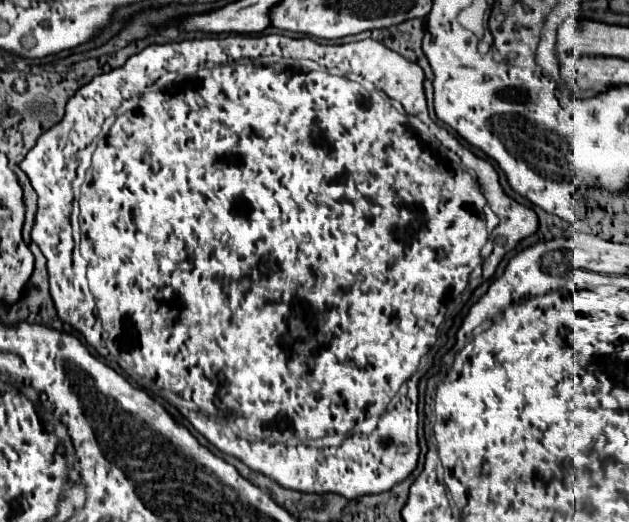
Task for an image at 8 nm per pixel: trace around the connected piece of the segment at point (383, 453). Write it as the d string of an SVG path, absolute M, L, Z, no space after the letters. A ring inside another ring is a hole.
M230 34L230 35L229 35L229 36L227 36L227 37L225 37L225 39L209 39L209 37L205 37L205 39L193 39L193 41L183 41L183 43L169 43L169 45L149 45L149 47L147 47L147 49L143 49L143 51L141 51L141 53L137 53L137 55L133 55L133 57L129 57L129 59L127 59L127 63L125 63L125 65L123 65L123 67L119 67L119 69L113 69L113 71L109 71L109 73L103 73L103 75L97 75L97 77L95 77L95 79L93 79L93 81L91 81L91 83L89 83L89 85L85 85L85 87L81 87L81 89L79 89L79 93L77 93L77 95L73 95L73 97L71 97L71 99L69 99L69 103L67 103L67 109L65 109L65 117L63 117L63 119L61 119L61 121L59 121L59 123L57 123L57 125L55 125L55 127L53 127L53 129L49 129L49 131L45 131L45 133L43 133L43 135L41 135L41 137L39 137L39 139L37 139L37 145L35 145L35 147L33 147L33 149L31 149L31 151L29 151L29 153L27 153L27 157L25 157L25 159L23 159L23 161L21 161L21 169L23 169L23 171L25 171L25 173L27 173L27 177L29 177L29 179L31 179L31 185L33 185L33 189L35 189L35 191L37 191L37 195L39 195L39 209L37 209L37 217L35 217L35 225L33 225L33 231L31 231L31 239L33 239L33 241L35 241L35 243L37 243L37 247L39 247L39 249L41 249L41 253L43 253L43 255L44 255L44 256L45 256L45 258L46 258L46 260L47 260L47 269L49 269L49 285L51 285L51 297L53 297L53 301L55 301L55 307L57 307L57 313L59 313L59 317L61 317L61 321L65 321L65 323L69 323L69 325L71 325L71 326L72 326L72 327L73 327L73 328L74 328L74 329L77 329L77 331L79 331L79 333L81 333L81 334L82 334L82 335L83 335L83 336L84 336L84 337L85 337L85 339L86 339L86 341L87 341L87 342L88 342L88 343L89 343L89 344L90 344L90 345L91 345L91 346L93 346L93 347L95 347L95 348L96 348L96 349L97 349L97 351L98 351L98 352L99 352L99 353L100 353L100 352L101 352L101 355L107 355L107 349L109 349L109 357L113 357L113 361L117 361L117 363L119 363L119 365L121 365L121 367L123 367L123 369L127 369L127 371L129 371L129 375L135 375L135 377L137 377L137 379L139 379L139 385L141 385L141 387L145 387L145 389L147 389L147 391L151 391L151 393L153 393L153 395L159 395L159 397L165 397L165 401L169 401L169 403L171 403L171 405L173 405L173 407L177 407L177 409L179 409L179 411L181 411L181 415L183 415L183 417L185 417L185 419L189 419L189 421L191 421L191 425L193 425L193 427L195 427L195 429L197 429L197 431L199 431L199 433L201 433L201 435L203 435L203 437L205 437L205 439L207 439L207 441L209 441L209 443L213 443L213 445L215 445L215 447L217 447L217 449L219 449L219 451L221 451L221 453L227 453L227 455L233 455L233 457L237 457L237 459L241 459L241 461L243 461L243 463L245 463L245 465L247 465L247 467L251 467L251 469L253 469L253 471L259 471L259 473L263 473L263 475L267 475L267 477L271 477L271 479L273 479L273 481L277 481L277 483L279 483L279 485L283 485L283 487L291 487L291 489L301 489L301 491L305 491L305 493L339 493L339 495L343 495L343 497L345 497L345 499L355 499L355 497L361 497L361 495L371 495L371 493L383 493L383 491L389 491L389 489L391 489L391 487L393 487L393 485L397 485L397 483L401 483L401 481L403 481L403 479L407 479L407 475L409 475L409 473L411 473L411 471L413 471L413 469L415 469L415 465L417 465L417 457L419 457L419 445L417 445L417 425L419 425L419 415L418 415L418 383L419 383L419 381L420 381L420 379L421 379L421 378L422 378L422 377L423 377L423 376L424 376L424 375L425 375L425 373L426 373L426 372L427 372L427 371L428 371L428 370L429 370L429 368L430 368L430 367L431 367L431 366L432 366L432 364L433 364L433 357L434 357L434 355L435 355L435 351L432 351L432 352L431 352L431 353L429 353L429 354L428 354L428 355L426 355L426 356L425 356L425 357L423 357L423 355L425 355L425 353L427 353L427 351L429 351L429 349L431 349L431 347L433 347L433 345L435 345L435 341L437 341L437 331L439 331L439 327L441 327L441 323L443 323L443 319L445 319L445 299L449 299L449 293L451 293L451 289L453 289L453 287L467 287L467 281L469 281L469 273L471 273L471 271L473 271L473 269L474 269L474 271L473 271L473 272L472 272L472 273L471 273L471 275L470 275L470 278L476 278L476 277L481 277L481 275L482 275L482 276L483 276L483 278L484 278L484 279L486 279L486 280L487 280L487 279L490 279L490 278L492 278L492 277L493 277L493 276L494 276L494 274L495 274L495 269L497 269L497 265L499 265L499 261L501 261L501 259L503 259L503 255L505 255L505 253L509 253L509 251L513 251L513 249L515 249L515 245L517 245L517 243L519 243L519 241L521 241L521 239L523 239L523 237L529 237L529 235L533 235L533 233L535 233L535 231L537 231L537 213L535 213L535 211L533 211L533 209L531 209L531 207L525 207L525 205L521 205L521 203L517 203L517 201L515 201L515 199L511 199L511 197L509 197L509 195L507 195L507 193L505 193L505 191L503 191L503 187L501 187L501 183L499 183L499 173L497 173L497 171L495 171L495 169L493 169L493 167L491 167L491 163L489 163L489 161L485 161L485 159L481 159L481 157L477 157L477 155L473 155L473 153L471 153L471 151L469 151L469 149L467 149L467 147L463 147L463 145L461 145L461 143L459 143L459 141L458 141L458 140L457 140L457 139L455 139L455 137L453 137L453 135L452 135L452 134L450 134L450 133L449 133L449 132L448 132L448 131L447 131L447 129L445 129L445 128L444 128L444 127L441 127L441 126L440 126L440 125L439 125L439 124L436 124L436 122L435 122L435 121L433 121L433 120L432 120L432 119L431 119L431 117L429 117L429 111L428 111L428 108L427 108L427 104L426 104L426 97L425 97L425 93L423 93L423 71L421 71L421 67L419 67L419 65L417 65L417 63L411 63L411 61L407 61L407 59L405 59L405 57L401 57L401 55L397 55L397 53L393 53L393 51L389 51L389 49L387 49L387 47L385 47L385 45L383 45L383 43L377 43L377 41L373 41L373 39L365 39L365 41L357 41L357 43L347 43L347 45L319 45L319 43L317 43L317 41L314 41L314 40L313 40L313 39L311 39L311 38L310 38L310 37L303 37L303 38L301 38L301 39L297 39L297 38L291 38L291 37L288 37L288 36L285 36L285 35L283 35L283 34L282 34L282 35L281 35L281 34L271 34L271 35L260 35L260 36L253 36L253 35L247 35L247 34L246 34L246 35L245 35L245 34L242 34L242 35L241 35L241 34ZM134 95L138 95L138 96L139 96L139 97L141 97L141 99L139 99L139 109L135 109L135 111L127 111L127 113L125 113L125 115L119 115L119 117L117 117L117 121L115 121L115 123L113 123L113 127L111 127L111 129L109 129L109 135L107 135L107 139L105 139L105 143L99 143L99 145L97 145L97 141L93 141L93 139L95 139L95 137L97 137L97 135L99 135L99 131L101 131L101 125L103 125L103 123L105 123L105 119L107 119L107 117L111 117L111 115L115 115L115 111L117 111L117 107L119 107L119 105L121 105L121 103L123 103L123 101L127 101L127 99L131 99L131 97L133 97L133 96L134 96ZM239 121L241 121L241 129L225 129L225 125L239 125ZM435 137L439 137L439 141L441 141L441 143L443 143L443 145L445 145L445 147L449 147L449 151L451 151L451 153L453 153L453 155L457 155L457 159L461 159L461 163L455 163L455 161L453 161L453 159L449 159L449 157L445 157L445 155L439 155L439 153L437 153L437 151L435 151L435 149L433 149L433 147L431 147L431 145L429 145L429 141L431 141L431 139L435 139ZM485 217L498 217L498 225L497 225L497 227L495 227L495 229L493 229L493 233L491 233L491 237L493 237L493 243L495 243L495 247L493 247L493 245L494 245L494 244L487 244L487 245L486 245L486 247L485 247L485 248L483 248L483 249L482 249L482 250L481 250L481 247L483 247L483 245L485 245L485 241L487 241L487 240L488 240L488 239L489 239L489 234L488 234L488 232L487 232L487 227L486 227L486 223L485 223ZM79 223L81 223L81 231L83 231L83 235L85 235L85 237L87 237L87 239L89 239L89 243L91 243L91 247L93 247L93 255L91 255L91 257L89 257L89 259L87 259L87 261L89 261L89 267L87 267L87 266L88 266L88 263L87 263L87 262L86 262L86 261L85 261L85 259L84 259L84 258L83 258L83 257L82 257L82 256L81 256L81 254L80 254L80 250L79 250L79 249L73 249L73 248L74 248L74 239L73 239L73 235L72 235L72 227L71 227L71 226L80 226L80 224L79 224ZM405 381L407 381L407 385L408 385L408 392L407 392L407 394L406 394L406 396L405 396L405 397L401 397L401 401L399 401L399 405L397 405L397 407L393 407L393 409L391 409L391 411L389 411L389 413L385 413L385 411L387 411L387 403L389 403L389 399L391 399L391 397L393 397L393 395L395 395L395 393L397 393L397 391L399 391L399 387L401 387L401 385L403 385L403 383L405 383ZM371 415L379 415L379 423L377 423L377 427L375 427L375 429L373 429L373 431L371 431L371 433L369 433L369 435L361 435L361 433L355 433L355 423L357 423L357 421L359 421L359 419L365 419L365 417L371 417Z

